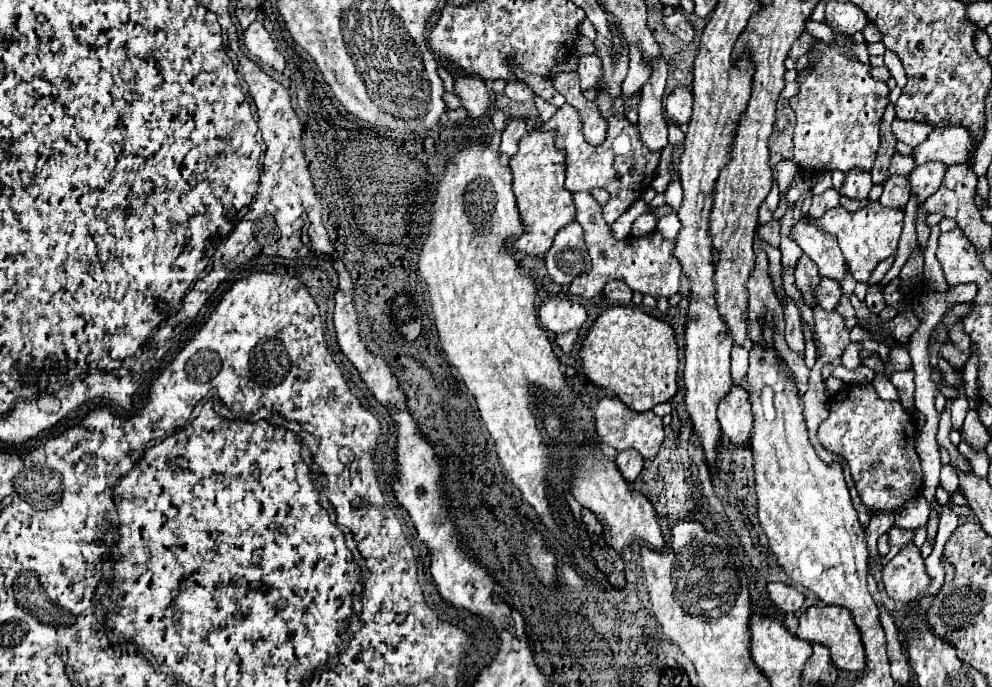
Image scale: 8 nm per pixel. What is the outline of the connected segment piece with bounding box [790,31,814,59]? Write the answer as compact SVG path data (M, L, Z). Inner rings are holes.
M804 31L804 33L798 37L798 41L792 45L790 57L792 57L792 59L798 59L798 57L806 55L806 53L812 49L812 43L814 43L814 37L812 37L810 33L806 33L806 31Z

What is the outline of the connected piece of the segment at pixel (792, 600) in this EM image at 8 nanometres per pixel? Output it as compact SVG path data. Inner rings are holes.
M768 583L768 595L770 599L776 603L776 607L780 607L784 613L790 611L798 611L804 603L804 595L800 591L796 591L790 585L784 583Z

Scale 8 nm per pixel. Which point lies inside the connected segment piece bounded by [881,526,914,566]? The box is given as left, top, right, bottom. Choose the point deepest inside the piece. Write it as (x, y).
(898, 538)

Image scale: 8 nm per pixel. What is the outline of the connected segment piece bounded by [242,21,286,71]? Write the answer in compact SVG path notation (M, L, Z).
M254 21L242 35L244 47L248 49L248 53L256 59L260 59L262 63L270 65L276 71L284 71L286 61L284 57L278 53L278 49L274 47L268 31L264 29L264 25L260 21Z

